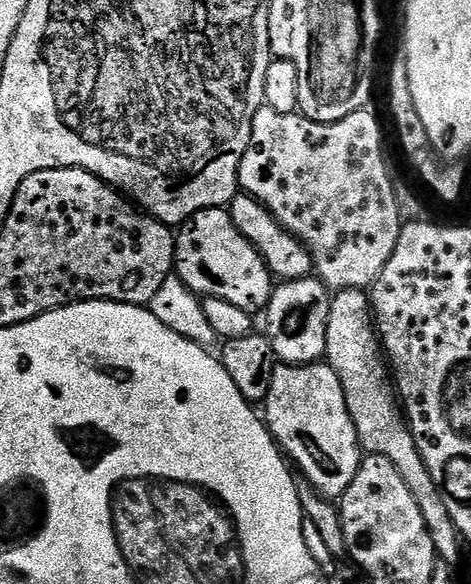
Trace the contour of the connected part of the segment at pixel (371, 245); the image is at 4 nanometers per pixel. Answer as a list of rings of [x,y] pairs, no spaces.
[[[266,104],[253,116],[249,148],[241,160],[239,184],[242,193],[251,194],[269,210],[285,230],[306,244],[313,255],[313,270],[332,292],[367,290],[375,285],[380,272],[389,264],[401,229],[393,174],[386,170],[383,130],[364,108],[336,122],[314,122],[303,113],[286,114]]]

